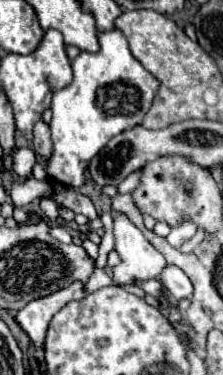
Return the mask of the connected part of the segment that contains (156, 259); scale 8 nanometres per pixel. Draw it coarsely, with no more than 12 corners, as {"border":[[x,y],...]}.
{"border":[[113,212],[115,284],[157,278],[167,260]]}

